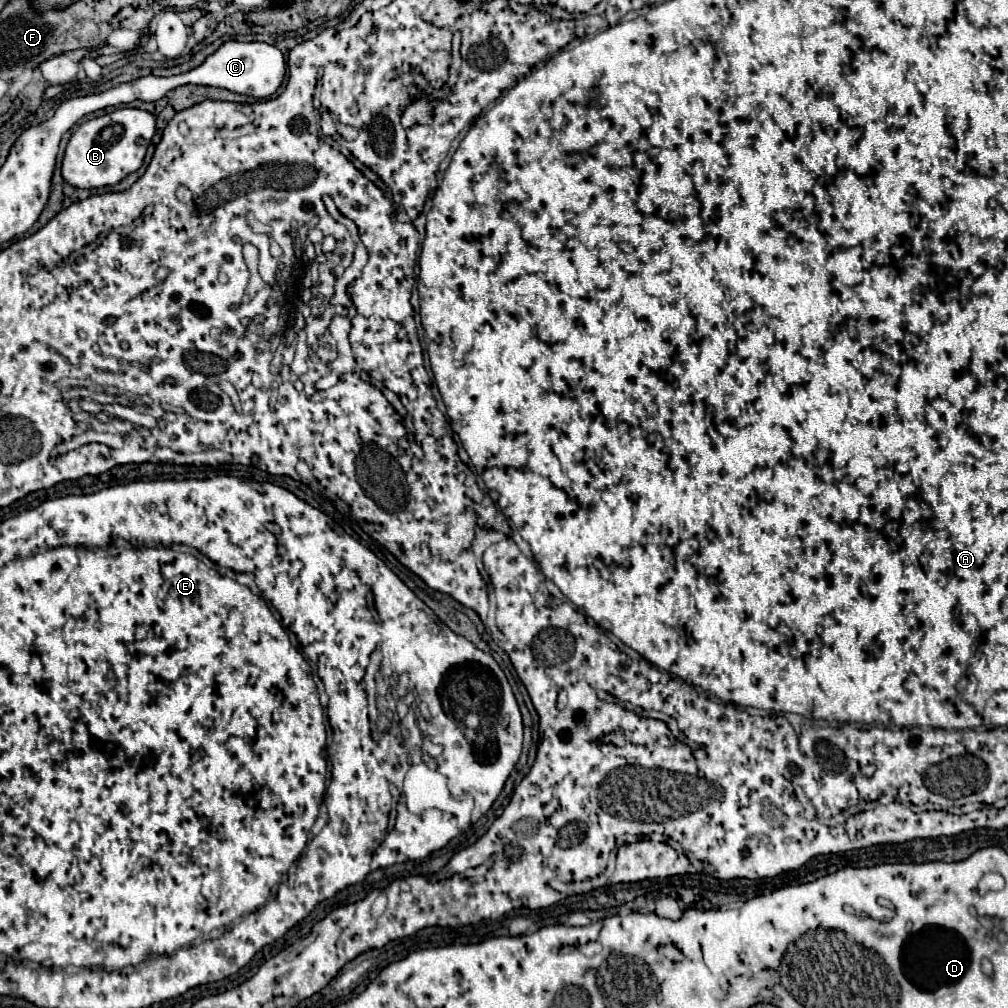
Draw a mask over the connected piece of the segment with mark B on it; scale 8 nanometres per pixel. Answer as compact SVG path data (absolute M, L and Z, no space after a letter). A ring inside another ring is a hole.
M120 108L110 114L92 118L72 134L62 160L62 178L74 188L114 186L130 172L142 166L146 144L156 132L156 118L138 108Z

